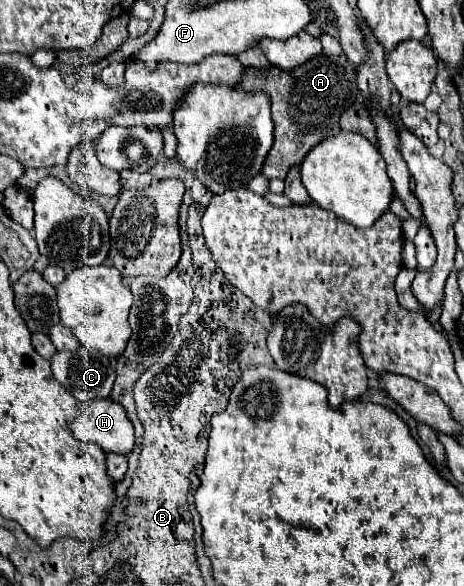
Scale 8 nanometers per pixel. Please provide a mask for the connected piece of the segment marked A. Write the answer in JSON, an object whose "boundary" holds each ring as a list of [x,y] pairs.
{"boundary":[[[316,56],[308,64],[284,72],[272,68],[268,72],[246,70],[240,84],[246,92],[264,92],[272,102],[272,122],[274,122],[274,144],[264,160],[262,174],[270,178],[286,178],[292,164],[300,164],[302,158],[324,138],[340,130],[338,120],[358,96],[356,70],[344,56]]]}

